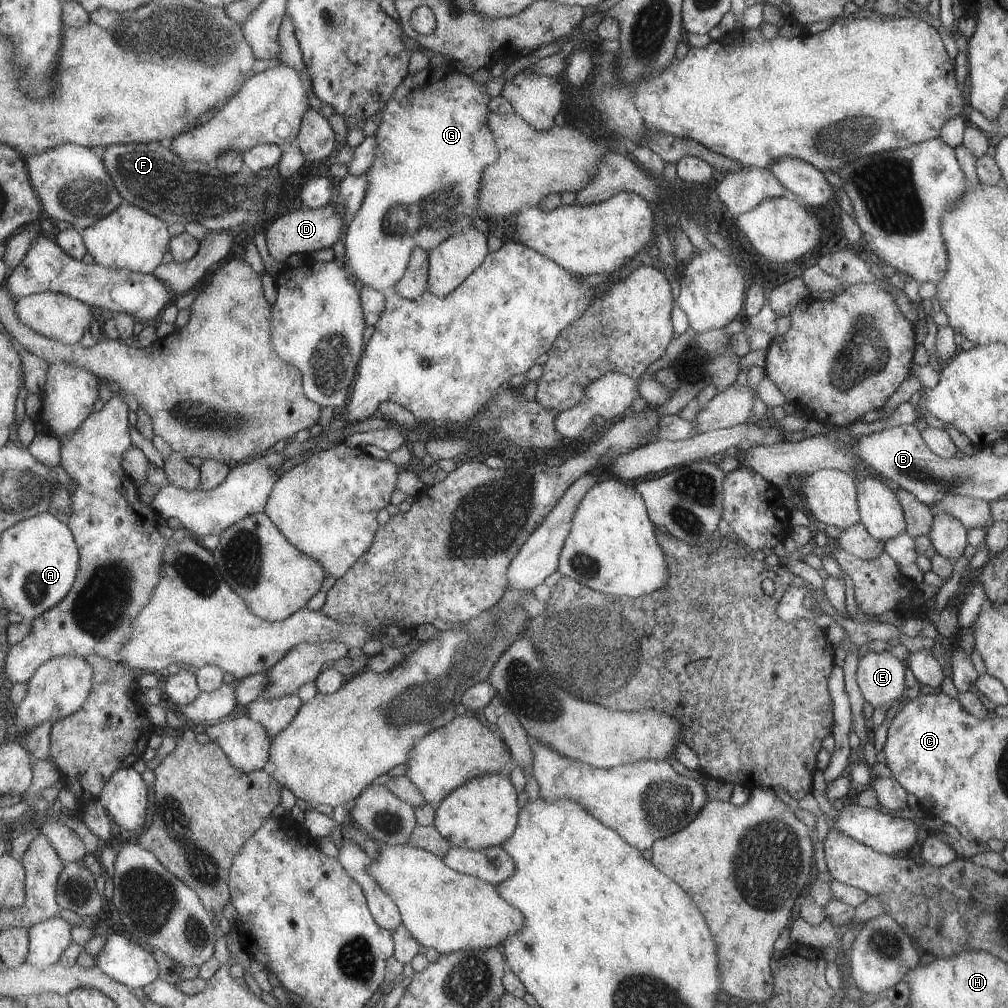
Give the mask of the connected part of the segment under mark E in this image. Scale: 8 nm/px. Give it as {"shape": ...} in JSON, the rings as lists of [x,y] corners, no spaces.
{"shape":[[[867,651],[856,665],[856,683],[863,700],[875,710],[885,712],[897,698],[902,697],[905,690],[903,674],[901,662],[887,651],[879,654]]]}

